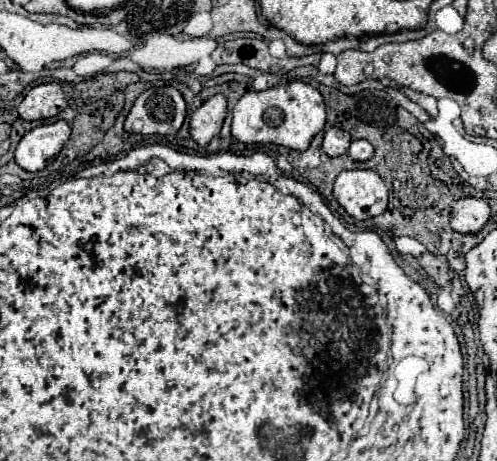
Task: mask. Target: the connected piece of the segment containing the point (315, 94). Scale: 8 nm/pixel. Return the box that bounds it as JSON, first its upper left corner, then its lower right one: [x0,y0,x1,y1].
[231,81,325,151]

